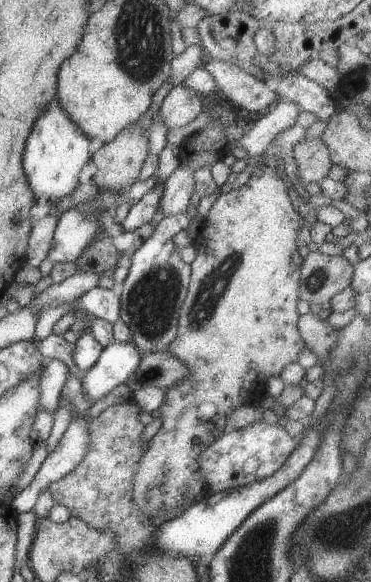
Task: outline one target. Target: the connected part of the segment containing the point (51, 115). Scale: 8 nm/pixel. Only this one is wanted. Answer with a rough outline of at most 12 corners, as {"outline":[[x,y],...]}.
{"outline":[[56,98],[36,119],[23,167],[35,202],[78,186],[91,138]]}

